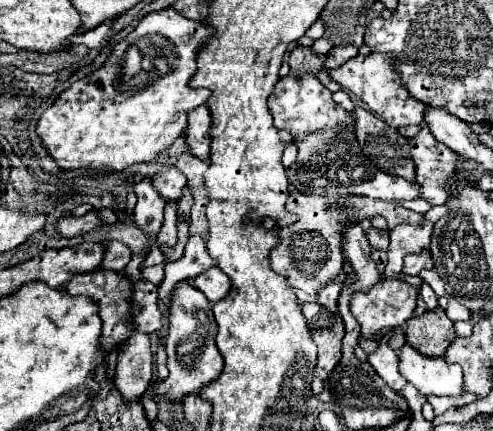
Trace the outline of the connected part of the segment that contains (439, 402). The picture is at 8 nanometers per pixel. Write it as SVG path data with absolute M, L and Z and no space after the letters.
M466 393L461 397L437 397L429 396L427 401L431 404L435 415L443 414L451 407L464 407L477 399L476 395Z

